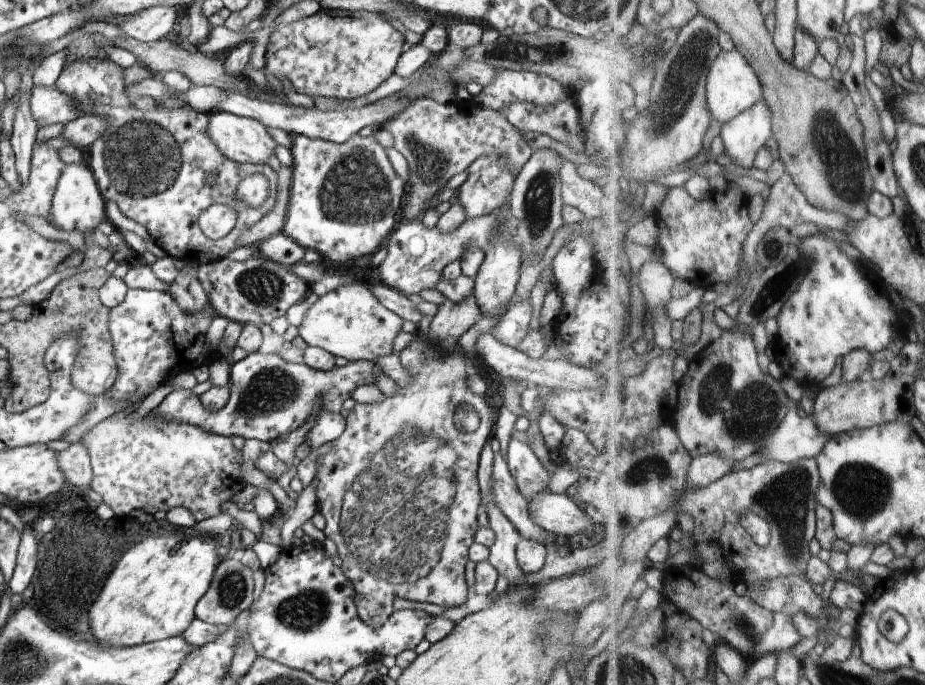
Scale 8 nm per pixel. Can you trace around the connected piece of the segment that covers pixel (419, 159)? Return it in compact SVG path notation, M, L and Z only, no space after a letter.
M418 98L410 103L396 117L386 121L380 128L384 128L394 137L394 148L402 154L409 164L409 182L407 191L410 195L408 206L406 206L405 217L412 220L421 218L428 210L428 201L436 194L445 190L449 180L468 169L478 158L496 154L498 158L506 158L508 170L512 174L519 174L524 164L528 162L533 152L526 141L522 138L522 133L516 129L498 111L485 108L473 99L455 100L451 103L438 103L432 99Z

